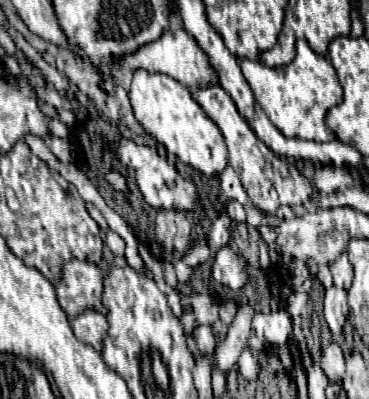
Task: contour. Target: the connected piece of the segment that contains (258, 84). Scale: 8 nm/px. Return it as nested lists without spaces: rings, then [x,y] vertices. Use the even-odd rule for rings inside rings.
[[[305,38],[295,42],[295,58],[277,68],[269,68],[261,62],[241,60],[241,70],[247,84],[253,90],[255,100],[273,122],[273,126],[285,134],[285,138],[301,138],[315,142],[335,140],[325,126],[325,110],[341,102],[341,84],[337,82],[337,72],[329,66],[329,60],[321,54],[315,54]]]

